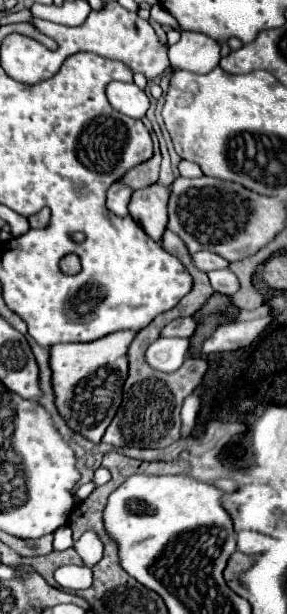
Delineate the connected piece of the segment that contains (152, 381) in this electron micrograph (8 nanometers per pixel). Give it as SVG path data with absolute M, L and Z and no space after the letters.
M166 228L164 236L162 236L162 246L180 258L180 262L188 268L188 272L192 274L194 278L194 288L190 294L186 294L180 304L160 316L156 316L150 326L142 328L138 332L138 336L134 338L134 342L130 344L128 348L128 360L130 360L130 374L128 374L128 380L124 384L124 398L128 400L122 400L122 406L118 408L112 424L108 426L108 430L104 432L102 436L102 442L108 442L108 444L116 444L116 446L136 446L136 448L166 448L170 444L174 444L178 438L180 438L180 432L182 432L182 420L180 420L180 408L182 408L182 402L186 396L192 394L192 390L202 384L202 378L208 370L208 362L206 360L200 360L200 358L190 358L184 362L182 368L178 368L176 372L172 374L164 374L160 370L152 370L152 366L148 366L148 362L144 362L144 350L154 342L158 340L160 336L160 330L174 318L182 318L182 316L194 316L202 306L204 302L214 294L210 282L208 282L208 276L206 272L198 270L192 262L192 256L188 252L188 248L184 246L182 238L178 234L172 234L172 230Z

